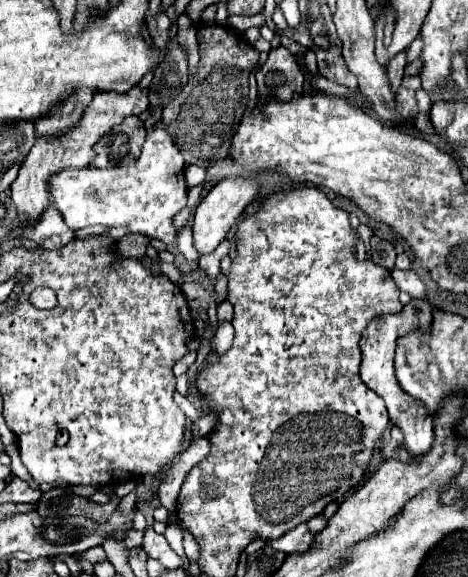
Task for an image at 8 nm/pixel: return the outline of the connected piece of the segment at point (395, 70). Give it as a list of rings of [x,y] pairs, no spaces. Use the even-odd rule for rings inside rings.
[[[401,52],[401,54],[397,54],[397,56],[391,60],[391,64],[389,64],[389,68],[387,68],[387,76],[389,76],[389,82],[391,82],[391,90],[393,90],[393,92],[397,92],[399,86],[401,86],[403,68],[405,68],[405,66],[407,66],[407,62],[405,62],[405,52]]]

